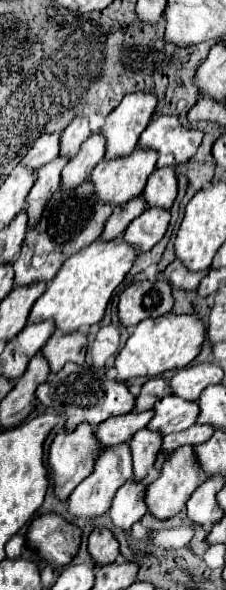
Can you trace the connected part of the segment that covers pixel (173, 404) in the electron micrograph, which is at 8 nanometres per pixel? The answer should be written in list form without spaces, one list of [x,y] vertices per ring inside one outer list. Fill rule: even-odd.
[[[167,395],[161,401],[157,401],[155,417],[149,421],[147,429],[159,431],[161,435],[177,433],[187,427],[191,427],[199,417],[199,403],[197,401],[185,401],[177,395]]]

